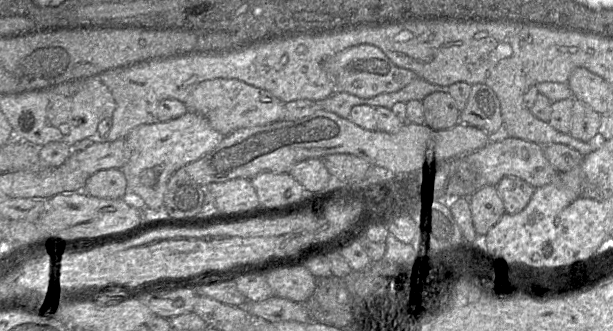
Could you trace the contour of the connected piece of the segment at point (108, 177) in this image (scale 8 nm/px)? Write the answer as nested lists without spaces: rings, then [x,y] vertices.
[[[121,169],[101,170],[88,177],[84,192],[101,199],[130,198],[128,183]]]

